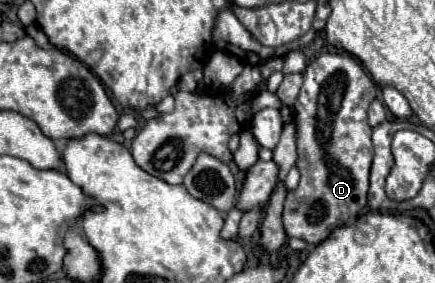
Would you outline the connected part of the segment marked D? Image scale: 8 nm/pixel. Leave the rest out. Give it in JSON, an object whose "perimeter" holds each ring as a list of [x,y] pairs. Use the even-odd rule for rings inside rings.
{"perimeter":[[[320,54],[302,76],[304,82],[292,108],[300,184],[286,196],[282,222],[290,238],[320,244],[332,228],[350,224],[366,206],[368,172],[374,158],[366,110],[376,98],[376,84],[350,54]]]}

